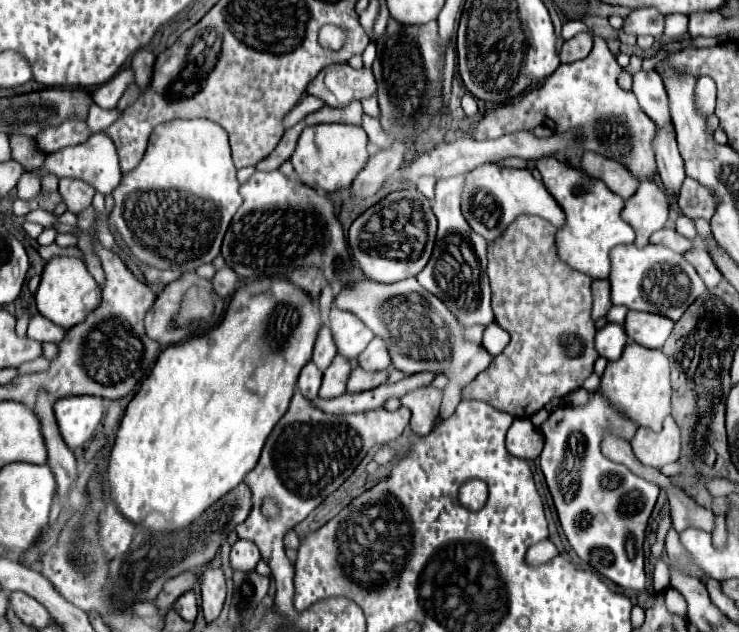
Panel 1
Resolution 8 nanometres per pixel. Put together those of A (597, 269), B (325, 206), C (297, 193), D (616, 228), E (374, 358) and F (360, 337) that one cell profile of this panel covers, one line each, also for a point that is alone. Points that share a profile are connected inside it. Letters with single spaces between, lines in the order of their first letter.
A D
B C
E
F

